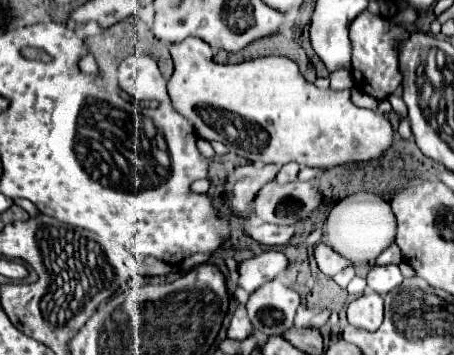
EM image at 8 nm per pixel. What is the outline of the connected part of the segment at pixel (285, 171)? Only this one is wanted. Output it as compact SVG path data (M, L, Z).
M290 162L290 164L284 164L284 166L280 168L280 172L278 172L276 180L278 180L280 184L286 184L286 182L292 182L292 180L296 180L296 176L298 176L298 166Z

